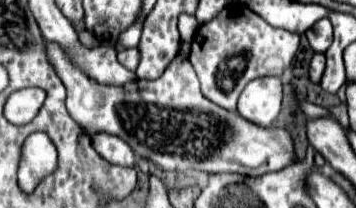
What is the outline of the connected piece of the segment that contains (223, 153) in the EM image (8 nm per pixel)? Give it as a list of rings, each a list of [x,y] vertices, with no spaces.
[[[48,42],[48,60],[52,60],[60,80],[64,82],[64,86],[68,90],[70,116],[78,122],[78,126],[86,134],[108,132],[108,134],[120,136],[124,142],[128,142],[132,146],[132,150],[138,156],[154,162],[156,166],[160,166],[164,170],[180,170],[180,172],[200,170],[200,172],[210,172],[210,174],[236,172],[236,174],[244,174],[244,176],[262,176],[266,172],[284,170],[286,166],[290,166],[296,160],[294,142],[286,128],[276,128],[276,126],[262,128],[262,126],[242,118],[238,112],[220,108],[214,102],[210,102],[208,98],[204,98],[200,92],[200,82],[198,82],[198,76],[196,76],[192,64],[188,60],[182,60],[180,56],[176,56],[172,60],[172,64],[164,70],[164,74],[160,78],[134,80],[134,82],[128,82],[126,86],[116,86],[116,88],[100,86],[94,80],[88,80],[88,76],[84,76],[82,72],[78,72],[78,68],[72,68],[66,52],[60,50],[58,44]]]

